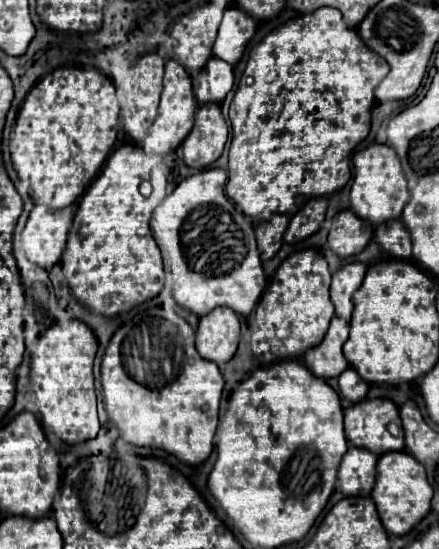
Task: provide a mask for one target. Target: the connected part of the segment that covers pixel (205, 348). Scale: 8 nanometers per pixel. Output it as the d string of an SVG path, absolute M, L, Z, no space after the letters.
M216 307L200 317L196 331L196 349L204 359L224 365L236 353L240 339L240 319L230 307Z

